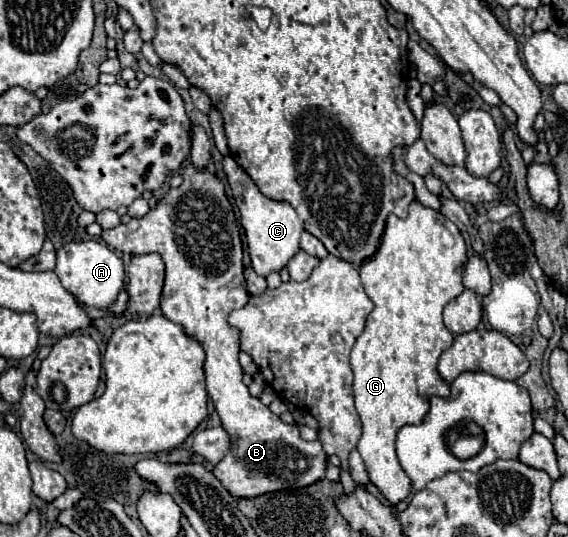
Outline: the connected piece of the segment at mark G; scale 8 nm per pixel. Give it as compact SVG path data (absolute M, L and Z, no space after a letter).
M413 201L405 221L395 215L387 219L379 251L359 269L365 293L375 303L375 309L369 313L365 331L357 337L351 349L351 369L355 375L353 395L363 423L363 435L357 443L357 451L365 461L371 483L391 505L397 505L411 493L411 479L405 475L395 455L397 429L401 429L401 425L417 425L417 421L429 413L429 397L449 397L449 385L437 373L437 361L441 353L451 347L455 337L443 325L441 313L443 307L465 289L461 283L461 273L467 261L467 245L459 229L447 223L447 217L443 217L439 211L427 209L419 201Z

